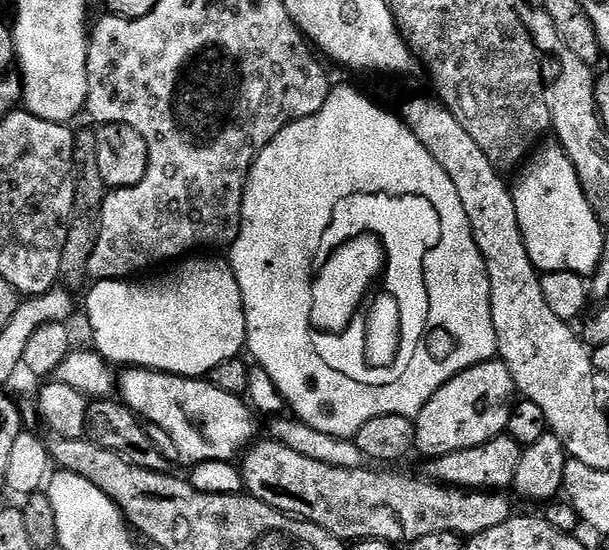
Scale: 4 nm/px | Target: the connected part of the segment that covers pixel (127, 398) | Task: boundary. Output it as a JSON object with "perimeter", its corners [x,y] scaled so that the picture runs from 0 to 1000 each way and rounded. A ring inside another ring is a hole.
{"perimeter":[[[209,665],[194,678],[192,713],[200,733],[223,756],[243,773],[256,771],[294,813],[296,833],[309,836],[314,847],[338,836],[384,838],[422,793],[422,756],[407,729],[356,709],[340,687],[287,684],[282,676]]]}

